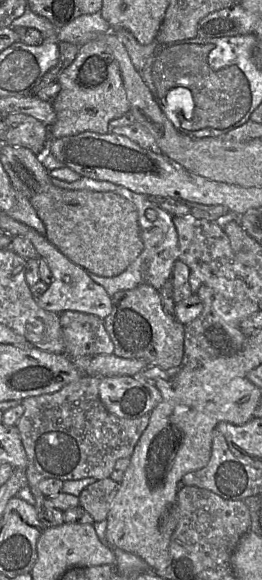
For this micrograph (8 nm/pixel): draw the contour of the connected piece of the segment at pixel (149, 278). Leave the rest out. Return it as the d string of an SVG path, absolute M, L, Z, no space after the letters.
M80 177L74 182L66 182L51 178L52 183L67 190L92 190L98 192L114 192L129 200L137 210L140 237L143 242L143 250L137 258L119 275L113 277L102 277L86 271L88 276L97 284L102 286L108 295L112 297L115 293L130 290L140 284L149 284L159 290L167 280L171 280L173 266L180 257L178 247L178 235L173 223L173 215L153 203L149 196L133 192L123 186L108 181L98 181L87 177Z

